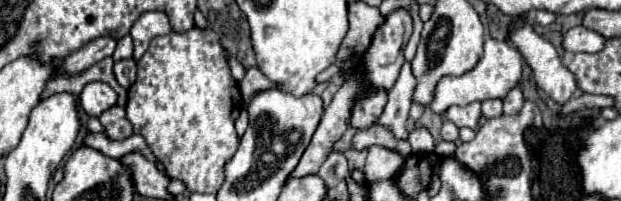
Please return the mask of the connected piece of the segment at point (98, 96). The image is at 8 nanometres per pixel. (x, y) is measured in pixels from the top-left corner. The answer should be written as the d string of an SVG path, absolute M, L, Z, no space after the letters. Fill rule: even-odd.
M88 82L80 92L78 102L88 116L100 116L114 106L114 90L106 82Z

